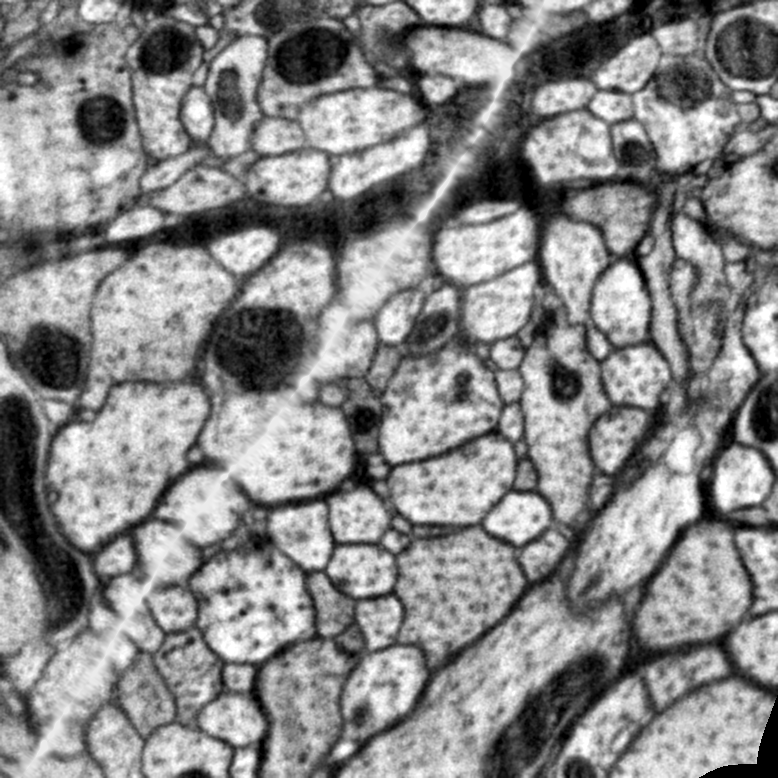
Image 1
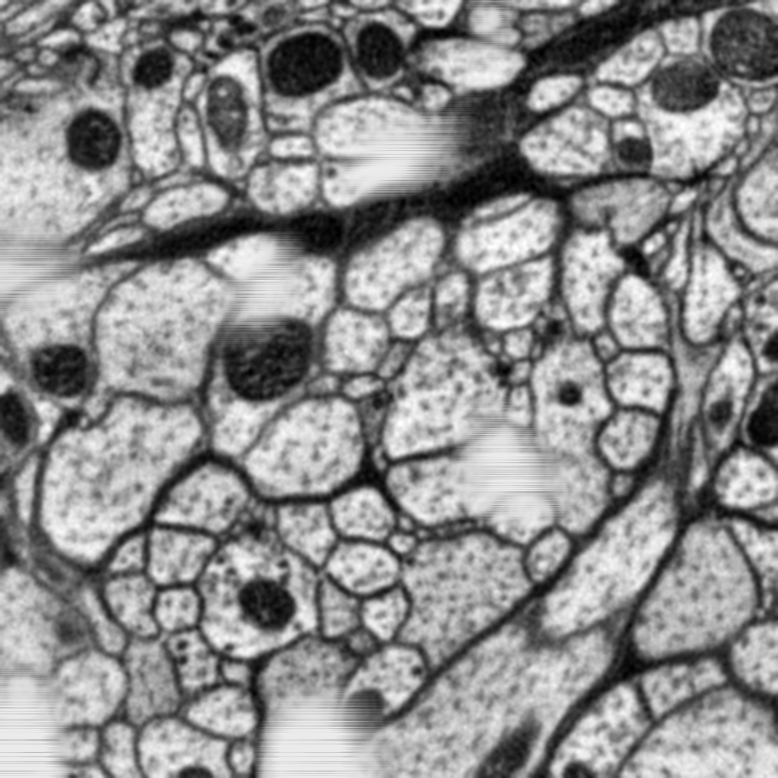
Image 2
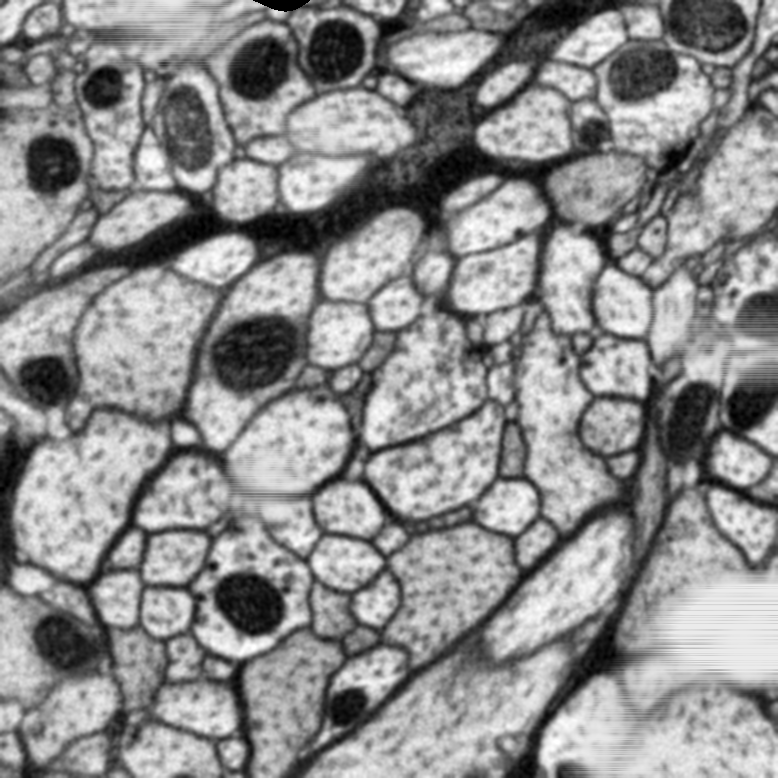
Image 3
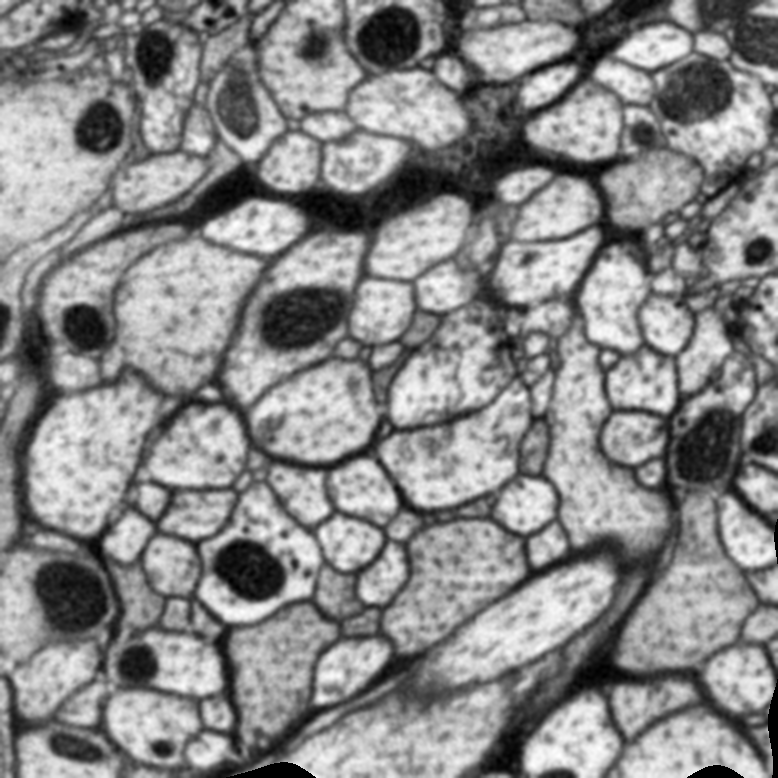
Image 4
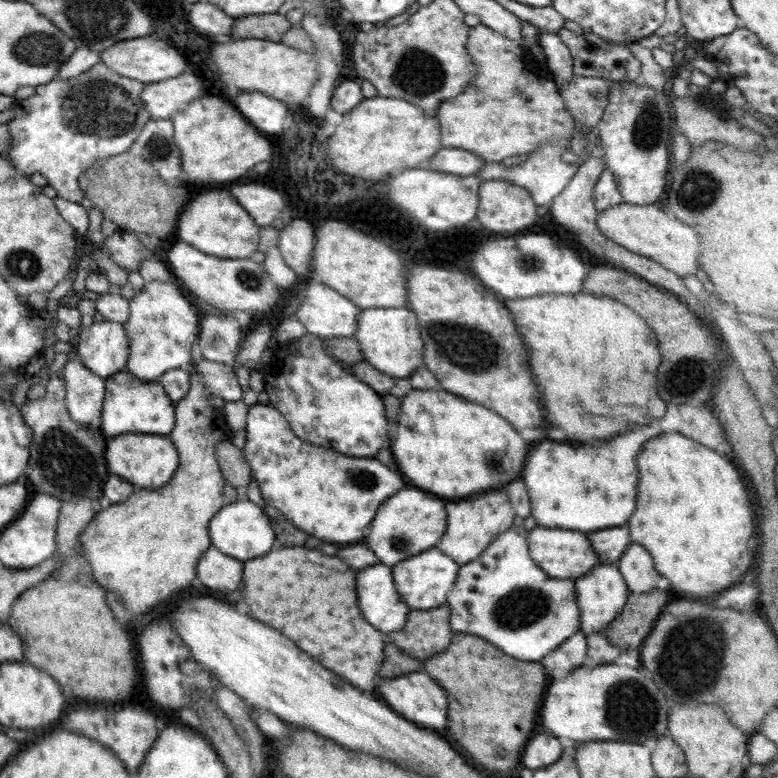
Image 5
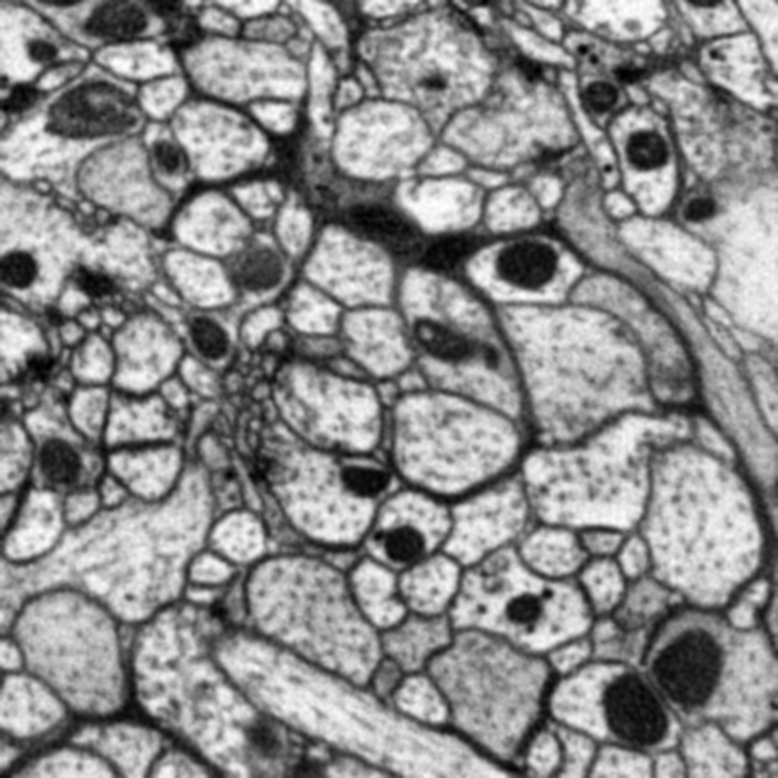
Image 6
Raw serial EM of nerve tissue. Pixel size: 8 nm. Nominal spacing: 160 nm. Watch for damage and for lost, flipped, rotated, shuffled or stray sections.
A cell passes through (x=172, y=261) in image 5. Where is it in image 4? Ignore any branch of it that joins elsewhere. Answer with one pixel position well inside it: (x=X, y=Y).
(x=524, y=271)

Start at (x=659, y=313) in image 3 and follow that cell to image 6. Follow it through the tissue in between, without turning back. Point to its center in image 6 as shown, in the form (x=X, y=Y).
(x=87, y=406)

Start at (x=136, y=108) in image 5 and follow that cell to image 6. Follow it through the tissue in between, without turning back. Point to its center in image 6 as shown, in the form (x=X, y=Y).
(x=48, y=135)

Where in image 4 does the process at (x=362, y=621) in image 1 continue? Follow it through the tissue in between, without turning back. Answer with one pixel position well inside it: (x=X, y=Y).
(x=376, y=587)

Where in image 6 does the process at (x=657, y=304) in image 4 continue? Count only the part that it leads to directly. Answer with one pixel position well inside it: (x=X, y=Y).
(x=92, y=362)

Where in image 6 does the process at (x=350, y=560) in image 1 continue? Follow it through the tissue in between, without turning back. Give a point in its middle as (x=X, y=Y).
(x=428, y=587)

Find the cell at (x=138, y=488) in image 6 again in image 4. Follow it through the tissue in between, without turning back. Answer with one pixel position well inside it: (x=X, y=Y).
(x=632, y=438)

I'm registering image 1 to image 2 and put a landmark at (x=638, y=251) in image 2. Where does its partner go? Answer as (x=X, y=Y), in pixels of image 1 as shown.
(x=635, y=256)

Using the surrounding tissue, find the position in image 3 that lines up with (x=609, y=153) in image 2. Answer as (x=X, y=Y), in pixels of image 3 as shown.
(x=573, y=135)

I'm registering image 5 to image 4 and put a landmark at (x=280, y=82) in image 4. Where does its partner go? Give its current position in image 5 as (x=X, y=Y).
(x=516, y=118)

